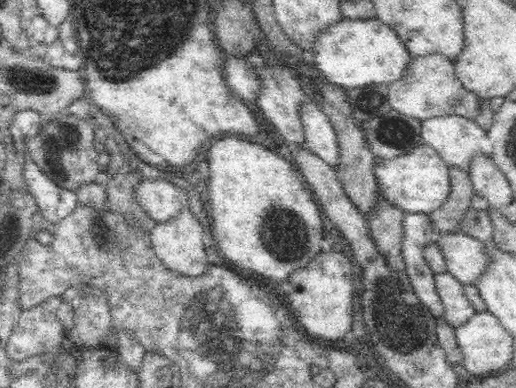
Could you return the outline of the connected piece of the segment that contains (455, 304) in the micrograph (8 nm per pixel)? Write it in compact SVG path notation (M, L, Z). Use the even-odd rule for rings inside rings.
M436 273L434 283L436 283L436 293L444 305L444 317L448 325L456 329L458 325L464 325L474 313L478 313L478 309L466 297L462 281L456 279L454 273Z

